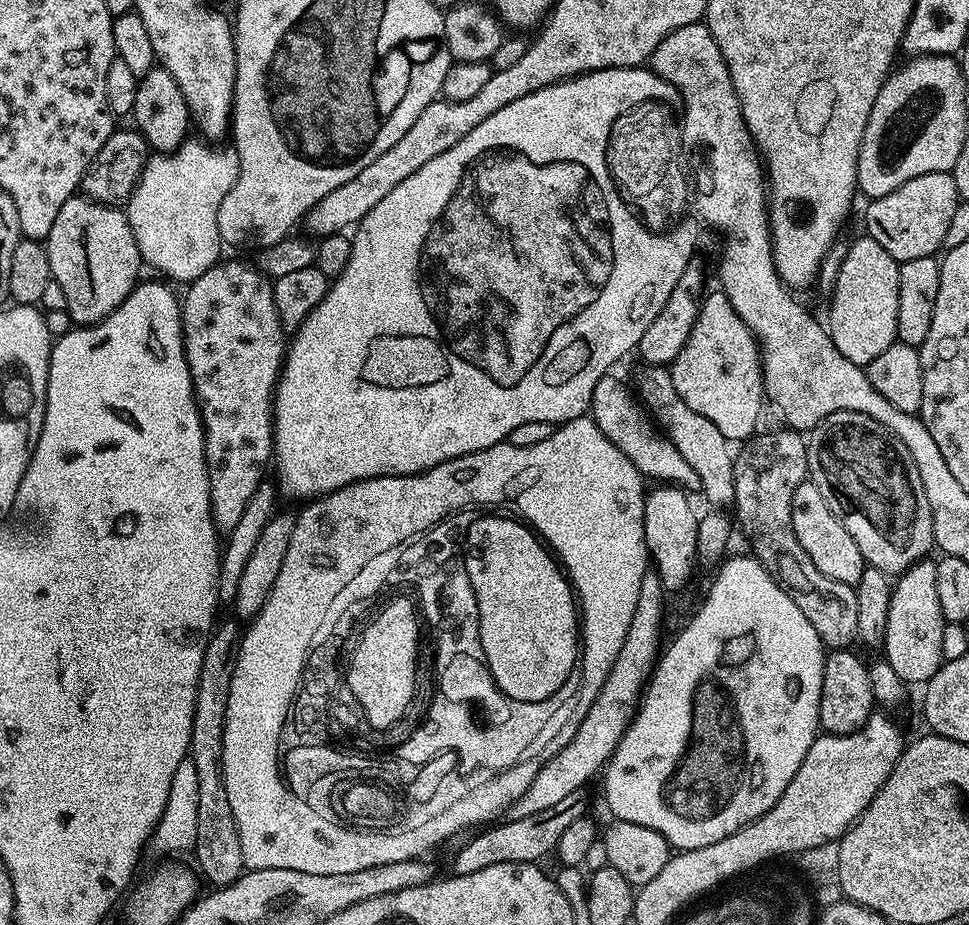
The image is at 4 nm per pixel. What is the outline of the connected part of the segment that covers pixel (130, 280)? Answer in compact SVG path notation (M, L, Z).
M72 195L62 206L62 210L58 210L58 218L54 218L46 247L52 279L58 282L58 286L62 286L62 294L66 294L66 311L73 325L100 324L111 312L118 310L122 302L126 302L126 298L141 279L140 251L138 242L134 242L134 230L130 230L128 225L127 211L111 204L99 203L87 195Z

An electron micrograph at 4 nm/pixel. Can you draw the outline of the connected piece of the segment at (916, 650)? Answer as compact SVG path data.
M925 558L917 564L911 564L907 570L895 577L882 649L883 659L890 662L894 674L898 674L898 678L905 685L927 685L932 675L945 663L942 654L942 630L945 623L942 606L938 606L935 563Z

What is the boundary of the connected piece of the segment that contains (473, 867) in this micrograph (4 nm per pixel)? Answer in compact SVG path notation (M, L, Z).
M581 790L562 798L554 806L546 810L538 810L538 814L526 814L526 818L504 818L491 826L479 829L477 836L472 836L456 852L452 860L451 871L455 875L475 874L478 870L486 870L486 866L499 864L536 864L543 856L551 857L556 850L558 838L562 838L562 830L574 822L574 818L585 815L588 809L587 791Z

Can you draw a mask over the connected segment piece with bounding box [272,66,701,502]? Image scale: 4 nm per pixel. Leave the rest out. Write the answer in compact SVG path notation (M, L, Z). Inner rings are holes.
M648 66L603 68L597 72L584 72L580 76L551 84L542 90L534 90L534 94L530 94L528 98L518 98L518 102L510 102L510 106L502 106L502 110L498 110L498 114L490 114L490 118L486 118L486 122L474 126L474 130L470 130L470 134L466 134L466 138L462 138L462 142L458 142L458 146L450 146L450 150L446 150L446 154L438 154L438 158L430 158L430 162L426 162L426 166L414 170L414 174L410 174L410 178L398 182L398 186L394 186L394 190L390 190L390 194L386 194L386 198L382 198L382 202L378 202L378 206L374 206L374 210L370 210L370 214L366 214L366 218L360 220L352 236L350 262L346 262L346 270L342 270L342 274L331 281L326 298L322 298L322 302L318 302L318 306L308 315L306 322L302 322L300 329L291 337L286 348L284 366L280 369L280 380L276 384L276 399L272 405L272 455L274 468L276 464L274 480L278 485L281 497L289 496L292 500L311 502L342 486L350 486L354 482L382 478L383 476L413 476L419 472L430 470L442 462L450 462L459 456L474 454L478 450L486 450L495 444L503 444L507 441L510 430L522 426L522 422L546 422L553 426L559 426L568 420L583 416L589 411L594 386L597 385L600 378L613 371L612 364L618 363L628 351L632 352L637 347L647 326L654 321L654 318L658 317L658 312L665 306L671 291L678 284L678 280L682 278L687 264L694 260L692 251L695 250L696 243L700 240L701 225L695 219L692 219L693 221L686 220L687 218L681 219L679 221L681 224L673 232L666 233L665 236L662 236L663 234L659 231L646 228L641 217L625 203L623 197L616 191L613 178L608 171L607 140L610 138L612 124L623 112L630 111L630 109L648 101L660 101L669 106L680 104L680 91L670 82L663 80Z

